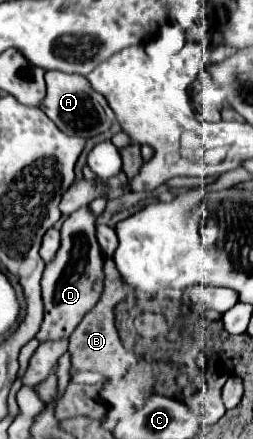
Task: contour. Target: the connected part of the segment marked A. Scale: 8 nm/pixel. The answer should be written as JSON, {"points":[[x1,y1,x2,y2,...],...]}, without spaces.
{"points":[[47,71,45,73,45,83,47,83,47,93,45,99,41,101,41,111,67,135,77,135,77,137,95,137,103,131,107,131,113,125,113,111,109,109,105,97,101,97,89,81,81,75,69,75,69,73,59,73,59,71]]}

